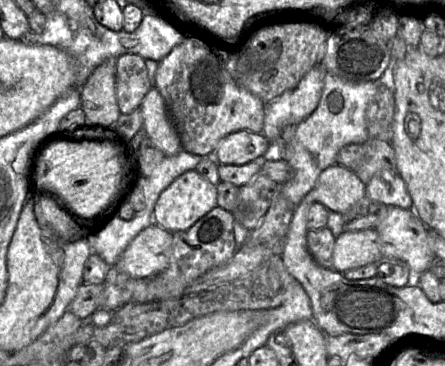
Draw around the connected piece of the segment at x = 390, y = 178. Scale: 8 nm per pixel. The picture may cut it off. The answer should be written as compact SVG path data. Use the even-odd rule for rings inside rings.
M382 170L366 185L365 195L378 203L402 209L413 209L412 199L397 172Z

